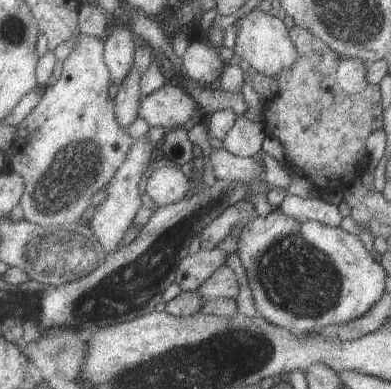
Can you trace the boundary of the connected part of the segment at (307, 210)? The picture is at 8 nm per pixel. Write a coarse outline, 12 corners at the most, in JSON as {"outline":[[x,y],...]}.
{"outline":[[290,193],[281,209],[297,222],[340,227],[337,206]]}

